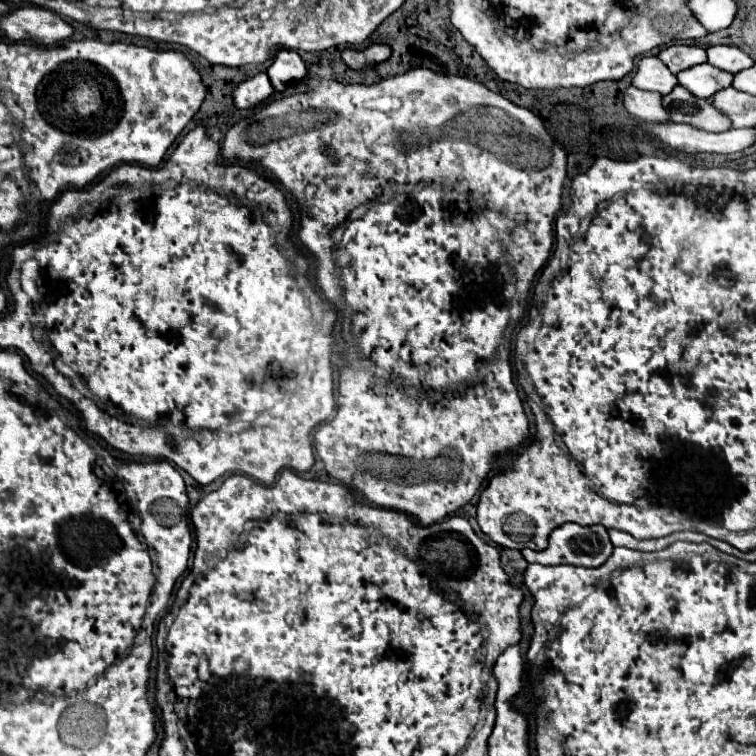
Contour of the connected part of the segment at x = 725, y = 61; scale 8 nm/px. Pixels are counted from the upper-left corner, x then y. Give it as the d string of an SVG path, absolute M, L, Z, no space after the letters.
M720 45L720 47L708 47L708 63L714 67L720 67L722 71L728 73L738 73L742 69L748 69L754 65L754 61L738 47L728 47L728 45Z

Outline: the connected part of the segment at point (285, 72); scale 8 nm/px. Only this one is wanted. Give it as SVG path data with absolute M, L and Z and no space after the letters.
M280 49L274 59L272 65L266 69L270 83L276 91L284 91L290 83L298 83L306 77L306 65L304 61L298 57L296 51L288 51L288 49Z

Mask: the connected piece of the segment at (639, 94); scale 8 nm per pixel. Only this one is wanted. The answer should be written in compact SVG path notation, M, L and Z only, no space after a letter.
M628 87L622 93L622 103L632 117L638 117L638 119L644 119L644 121L668 121L670 115L662 107L660 97L662 95L658 95L658 93Z

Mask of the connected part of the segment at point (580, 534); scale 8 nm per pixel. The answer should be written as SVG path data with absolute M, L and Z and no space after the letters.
M564 523L552 531L548 547L544 551L522 549L522 555L528 563L540 563L540 565L562 565L564 563L564 565L578 565L578 567L598 567L610 557L612 549L614 545L610 543L608 531L602 525L582 527L578 523Z

